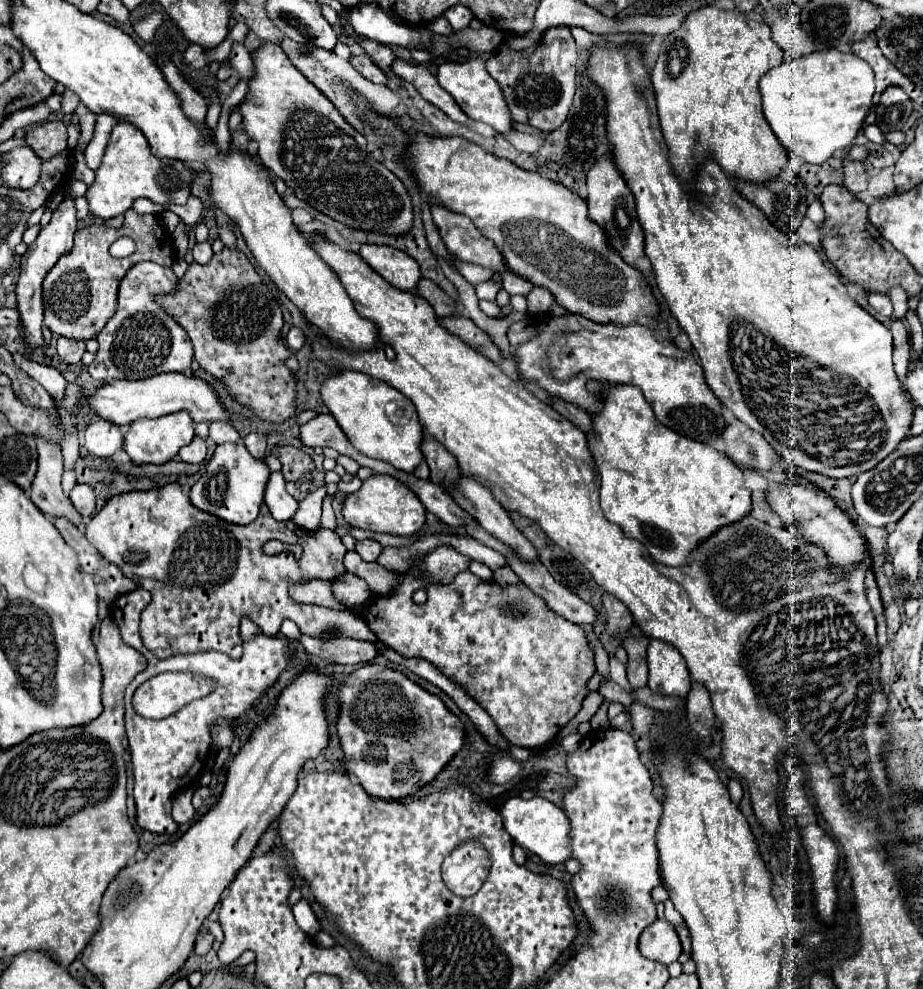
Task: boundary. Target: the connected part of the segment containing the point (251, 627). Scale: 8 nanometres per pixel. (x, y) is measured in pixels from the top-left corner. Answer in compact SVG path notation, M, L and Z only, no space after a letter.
M242 619L242 625L240 625L240 637L242 637L244 641L254 639L258 631L260 631L260 629L256 627L256 623L252 623L250 619Z

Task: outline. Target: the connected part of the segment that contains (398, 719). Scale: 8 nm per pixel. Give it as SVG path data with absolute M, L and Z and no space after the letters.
M364 665L346 677L338 687L338 705L340 719L336 723L336 733L344 751L346 773L356 777L362 789L372 797L396 801L416 793L418 787L430 783L444 769L444 765L464 747L466 741L466 725L458 715L448 711L436 695L420 689L402 673L380 665Z

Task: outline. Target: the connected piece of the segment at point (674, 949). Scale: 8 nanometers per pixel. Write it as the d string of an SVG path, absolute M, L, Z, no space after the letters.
M656 919L650 927L646 927L640 935L638 949L644 957L658 963L672 963L682 953L682 945L678 933L666 919Z

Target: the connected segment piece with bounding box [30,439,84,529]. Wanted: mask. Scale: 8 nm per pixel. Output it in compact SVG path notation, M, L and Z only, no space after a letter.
M36 439L38 445L38 473L32 483L30 499L34 505L50 519L64 517L78 529L82 529L84 521L78 511L74 511L74 505L62 491L62 453L60 447L54 447L54 443L46 443L46 439Z

